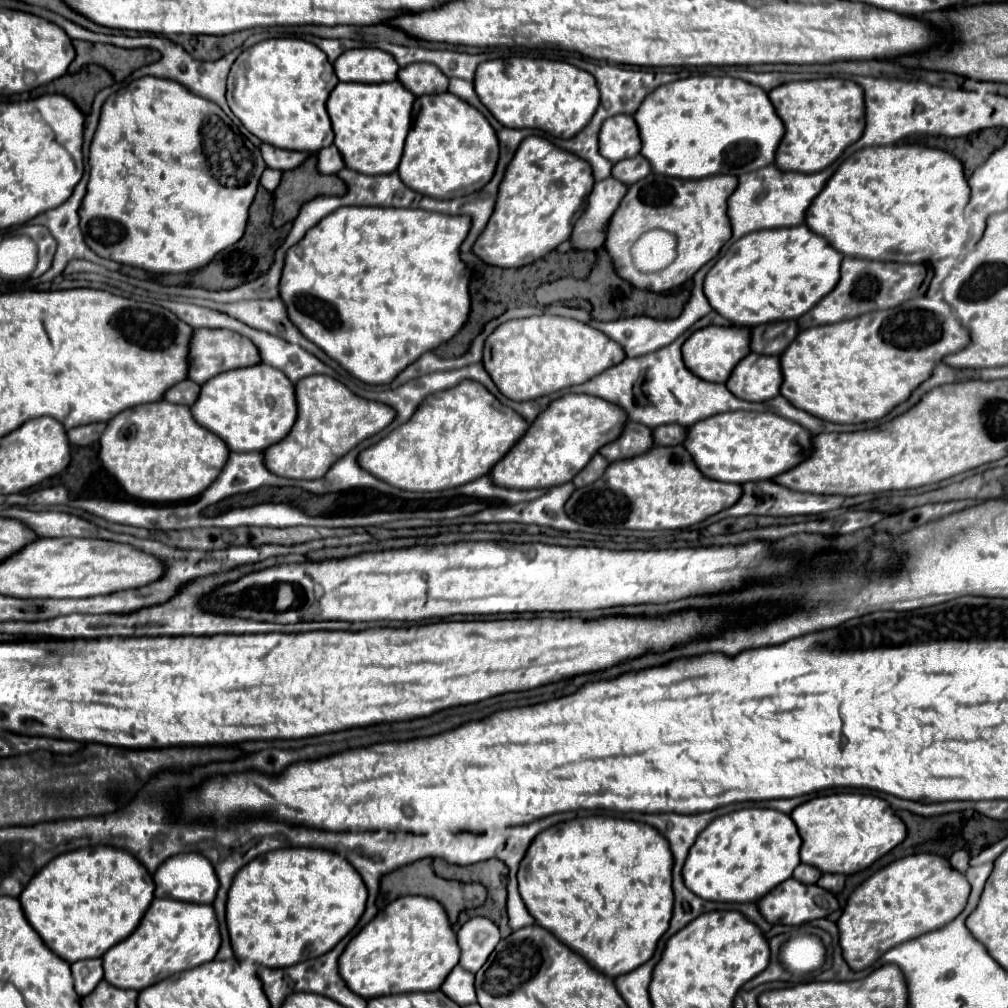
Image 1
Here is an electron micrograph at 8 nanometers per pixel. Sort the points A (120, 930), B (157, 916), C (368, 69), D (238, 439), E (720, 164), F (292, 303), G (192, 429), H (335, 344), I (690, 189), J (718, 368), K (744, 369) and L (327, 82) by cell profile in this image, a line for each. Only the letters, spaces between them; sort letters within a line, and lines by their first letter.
A
B
C
D
E
F H
G
I
J
K
L

